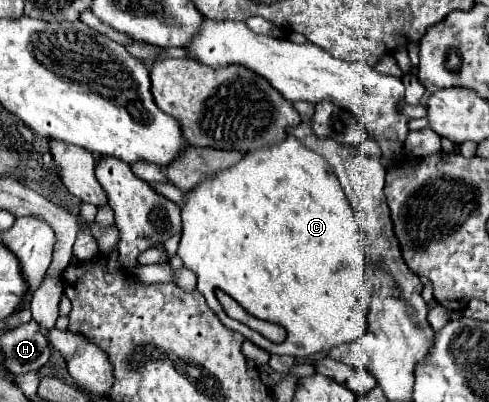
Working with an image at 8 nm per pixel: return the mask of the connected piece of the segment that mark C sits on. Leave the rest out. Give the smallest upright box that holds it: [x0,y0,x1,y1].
[177,135,373,357]

